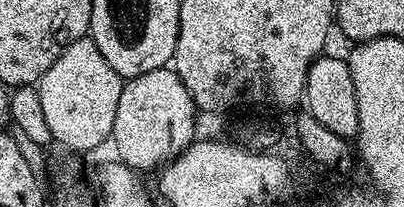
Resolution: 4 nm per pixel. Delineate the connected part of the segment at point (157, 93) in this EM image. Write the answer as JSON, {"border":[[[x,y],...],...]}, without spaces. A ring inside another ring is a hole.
{"border":[[[160,67],[128,80],[121,89],[110,135],[118,160],[138,173],[156,170],[195,141],[197,110],[182,79],[172,68]]]}

